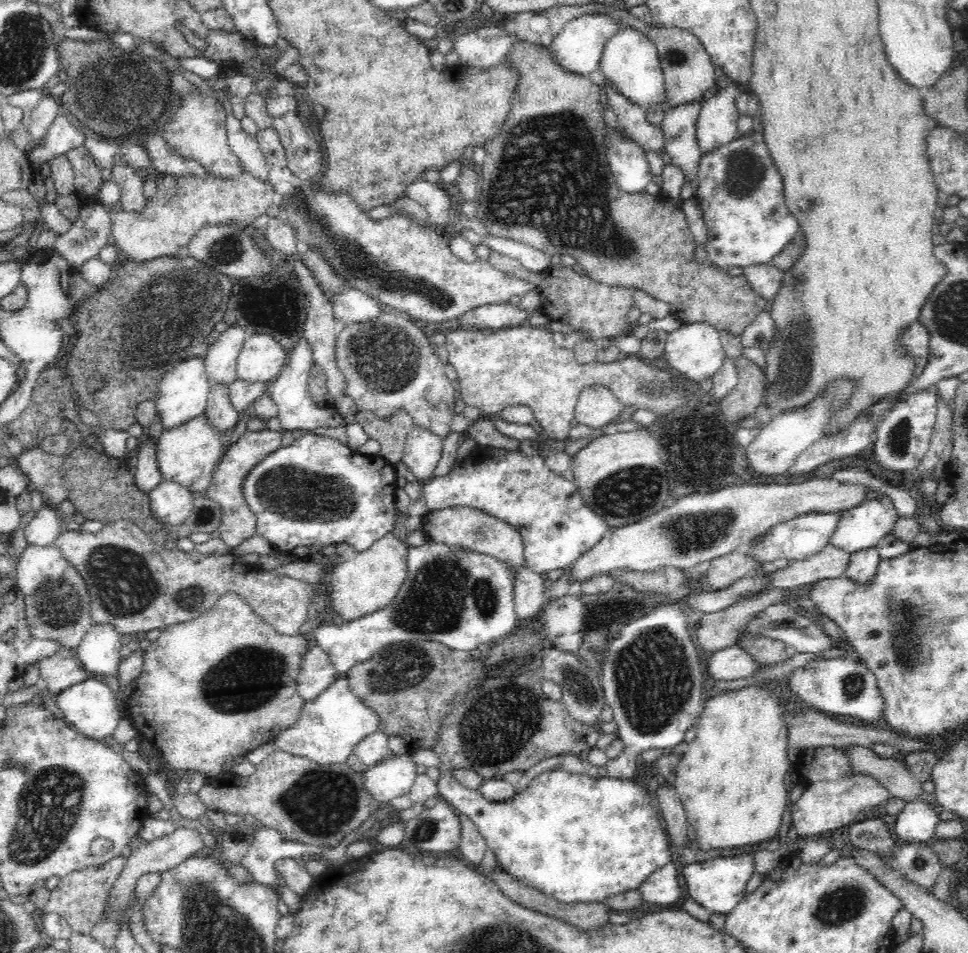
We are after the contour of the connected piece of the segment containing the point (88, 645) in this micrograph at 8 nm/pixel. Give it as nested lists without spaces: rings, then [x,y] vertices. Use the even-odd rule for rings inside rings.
[[[110,624],[91,625],[82,642],[74,649],[85,672],[95,675],[116,676],[119,672],[120,648],[124,642]]]

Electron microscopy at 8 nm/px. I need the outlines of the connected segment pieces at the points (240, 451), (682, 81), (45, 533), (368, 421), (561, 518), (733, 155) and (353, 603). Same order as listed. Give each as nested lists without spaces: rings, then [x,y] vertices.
[[[268,428],[254,432],[246,430],[234,444],[228,446],[224,457],[221,458],[214,470],[212,480],[207,486],[206,495],[222,507],[219,537],[231,549],[240,546],[240,544],[257,533],[256,515],[250,510],[243,497],[242,481],[246,473],[255,464],[258,464],[258,461],[272,454],[272,452],[276,452],[278,448],[281,448],[281,444],[282,430],[272,431]]]
[[[614,9],[612,12],[603,13],[603,15],[616,18],[619,24],[632,27],[643,31],[647,37],[656,45],[658,56],[660,57],[661,76],[663,78],[663,93],[665,108],[674,108],[682,104],[692,104],[692,102],[701,102],[708,88],[716,84],[716,66],[712,62],[708,51],[704,45],[697,40],[696,36],[688,31],[677,28],[660,28],[649,26],[642,20],[628,13],[628,10]]]
[[[44,505],[30,520],[24,534],[30,545],[43,547],[52,544],[63,532],[63,527],[65,524],[58,514]]]
[[[404,410],[396,412],[387,420],[378,418],[370,412],[356,414],[356,422],[364,429],[365,434],[380,443],[380,452],[392,464],[398,463],[405,448],[405,438],[415,427],[412,417]]]
[[[479,447],[465,458],[459,467],[446,472],[444,476],[432,477],[424,482],[420,496],[431,510],[442,510],[453,506],[464,506],[484,511],[514,527],[524,541],[526,565],[535,573],[546,575],[550,570],[564,569],[574,559],[580,558],[598,539],[604,536],[609,526],[584,502],[583,495],[574,481],[556,475],[544,465],[539,453],[528,457],[520,451],[506,451],[499,447]]]
[[[755,131],[737,136],[699,162],[695,198],[707,228],[708,261],[722,268],[743,270],[752,264],[770,264],[800,230],[784,200],[783,180],[764,135]]]
[[[390,532],[377,540],[368,550],[356,553],[352,559],[333,565],[332,570],[332,608],[346,620],[355,621],[367,614],[384,608],[405,582],[407,543],[400,541]]]

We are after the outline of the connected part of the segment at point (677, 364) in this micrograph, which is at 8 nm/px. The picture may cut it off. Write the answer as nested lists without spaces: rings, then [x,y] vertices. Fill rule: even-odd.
[[[702,322],[684,323],[678,330],[669,334],[663,357],[667,362],[666,368],[670,371],[676,370],[690,382],[712,379],[720,371],[726,358],[720,332],[714,326]]]

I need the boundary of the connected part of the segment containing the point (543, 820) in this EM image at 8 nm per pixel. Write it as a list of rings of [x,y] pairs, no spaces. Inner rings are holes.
[[[452,770],[450,771],[444,771],[444,774],[441,774],[439,781],[437,782],[437,788],[438,788],[438,794],[439,796],[446,802],[448,802],[451,805],[454,805],[454,808],[460,812],[460,814],[467,815],[473,822],[474,825],[478,828],[480,831],[480,834],[482,834],[483,838],[485,839],[485,842],[487,843],[487,849],[492,851],[494,855],[496,855],[497,860],[497,866],[502,867],[504,871],[507,871],[508,874],[514,875],[516,879],[519,879],[520,882],[526,883],[528,886],[535,887],[538,890],[541,890],[544,894],[547,894],[548,896],[551,896],[552,898],[559,899],[560,902],[566,902],[566,903],[572,903],[572,902],[604,902],[606,898],[610,898],[610,896],[616,896],[616,894],[624,894],[624,892],[628,892],[628,890],[636,890],[640,888],[640,884],[654,872],[654,870],[658,870],[658,868],[662,868],[665,864],[668,864],[668,862],[672,862],[672,854],[670,851],[670,845],[668,844],[668,838],[666,838],[666,829],[662,828],[662,820],[660,820],[660,816],[657,816],[658,813],[660,813],[658,802],[654,796],[654,794],[648,792],[648,790],[645,790],[640,786],[640,784],[635,784],[632,782],[631,779],[616,779],[616,778],[591,778],[587,775],[580,775],[580,774],[571,774],[566,772],[565,770],[547,770],[544,771],[542,774],[538,774],[532,782],[530,782],[530,785],[525,789],[522,790],[520,793],[516,794],[514,798],[511,800],[505,801],[505,802],[491,802],[488,799],[484,799],[484,796],[479,792],[479,790],[470,790],[468,788],[465,788],[464,786],[461,786],[456,779],[454,779]]]

